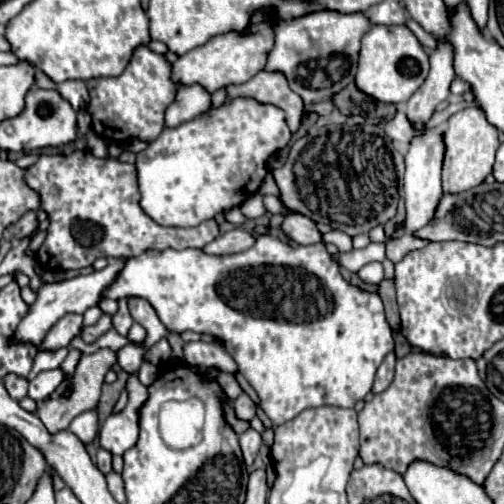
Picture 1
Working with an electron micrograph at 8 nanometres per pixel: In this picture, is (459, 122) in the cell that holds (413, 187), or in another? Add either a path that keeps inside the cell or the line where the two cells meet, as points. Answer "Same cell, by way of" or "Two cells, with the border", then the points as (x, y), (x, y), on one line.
Two cells, with the border (441, 133), (443, 144), (445, 147), (443, 167), (441, 170), (441, 186), (443, 189), (443, 194)

